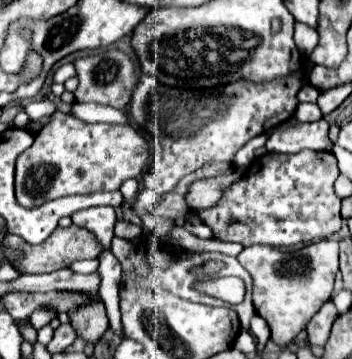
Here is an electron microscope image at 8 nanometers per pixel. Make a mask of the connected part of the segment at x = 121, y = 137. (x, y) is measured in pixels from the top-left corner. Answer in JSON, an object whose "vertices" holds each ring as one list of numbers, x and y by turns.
{"vertices":[[56,112,36,134,34,144,16,162,16,200,34,208,48,200,72,194,118,190,126,178,136,178,148,168,150,144,130,124,88,124,64,112]]}

